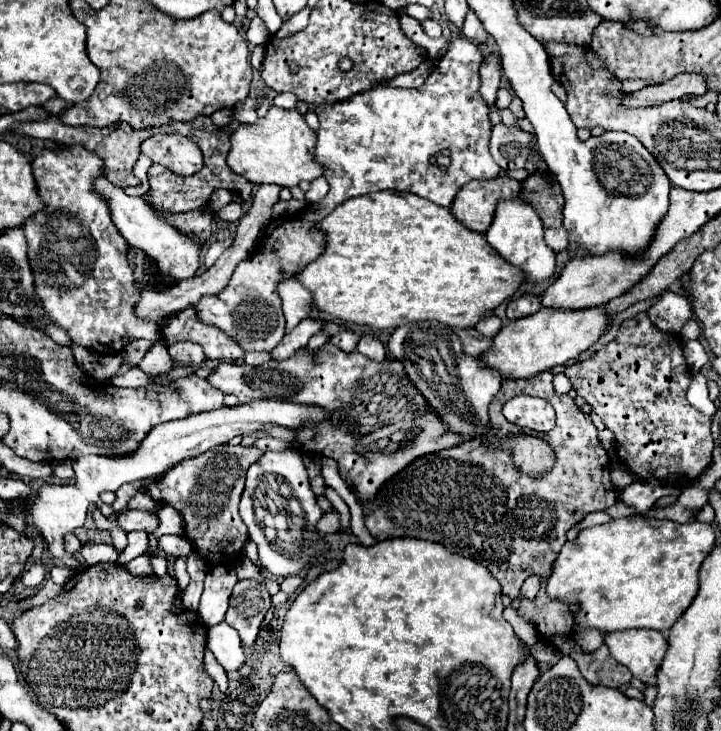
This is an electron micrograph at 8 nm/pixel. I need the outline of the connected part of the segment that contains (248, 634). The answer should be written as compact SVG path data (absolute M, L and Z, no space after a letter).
M239 580L233 588L229 610L225 616L225 622L233 626L245 648L255 644L255 638L259 634L259 626L271 606L271 596L267 592L245 592L245 580Z

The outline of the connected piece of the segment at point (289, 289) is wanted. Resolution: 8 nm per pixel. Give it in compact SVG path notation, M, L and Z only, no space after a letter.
M283 280L279 284L279 296L283 300L283 312L285 312L285 334L289 334L303 318L309 316L313 310L313 302L309 296L309 290L305 290L297 280Z

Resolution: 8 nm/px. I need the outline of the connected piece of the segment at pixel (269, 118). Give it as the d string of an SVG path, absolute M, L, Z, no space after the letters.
M271 106L267 116L259 118L255 124L241 124L237 132L231 134L231 150L227 154L227 166L241 174L245 180L253 184L277 184L277 186L297 186L301 180L315 180L321 176L321 166L313 162L313 148L317 142L317 134L307 126L305 118L297 110L283 110Z

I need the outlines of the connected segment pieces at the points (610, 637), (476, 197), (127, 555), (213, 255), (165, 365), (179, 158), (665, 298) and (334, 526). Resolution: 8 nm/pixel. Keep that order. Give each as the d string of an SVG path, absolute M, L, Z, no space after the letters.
M621 630L605 634L611 656L625 664L635 678L655 686L657 670L667 652L667 640L657 630Z
M497 176L485 182L469 182L453 200L451 212L465 228L483 234L493 222L497 204L501 200L517 198L519 192L521 182L511 176Z
M131 532L127 548L119 554L119 562L129 562L147 550L147 532Z
M229 238L229 240L225 240L225 242L213 242L213 244L209 244L207 254L205 254L205 266L213 266L213 262L223 254L223 250L225 250L231 242L233 242L233 238Z
M157 340L157 342L153 342L153 346L149 348L149 352L145 354L145 358L141 360L139 366L145 374L163 374L173 368L173 362L169 360L165 344L161 340Z
M155 134L149 140L141 144L141 154L149 156L155 164L169 162L171 166L177 166L179 162L187 164L197 162L197 170L203 168L203 156L201 150L187 138L177 134Z
M665 290L647 310L649 320L667 334L679 334L683 324L691 318L691 304L687 296Z
M333 508L329 512L323 512L321 520L317 522L317 536L325 538L335 532L339 532L339 512Z

